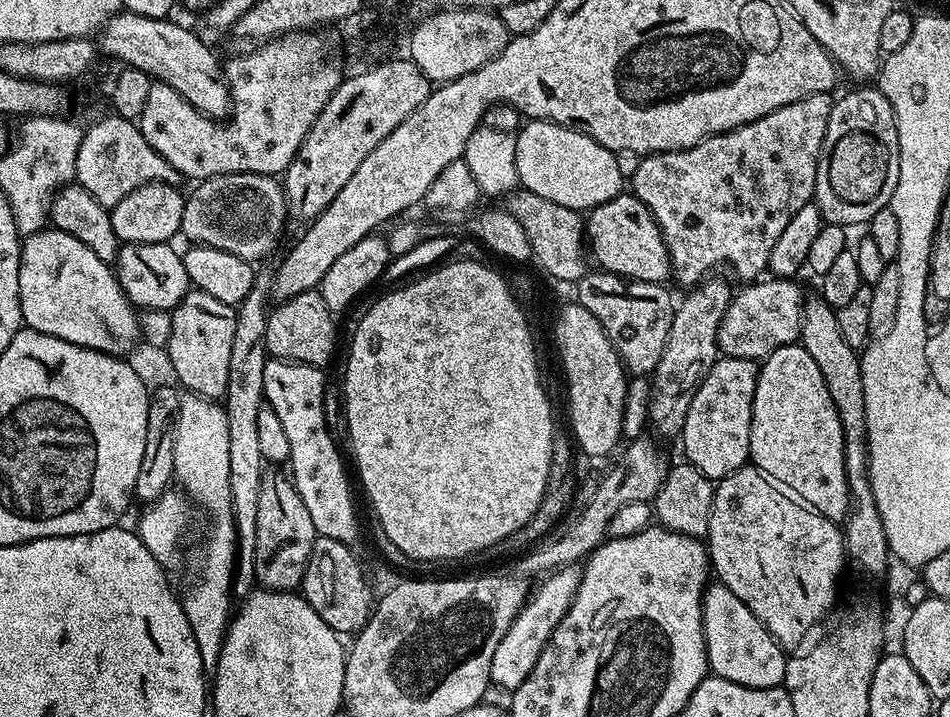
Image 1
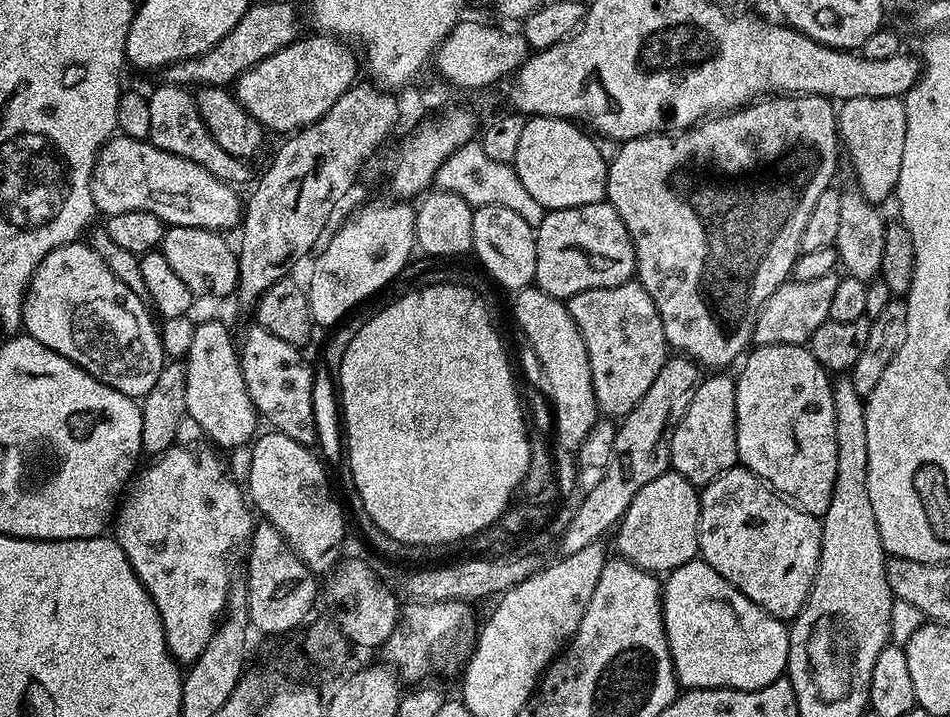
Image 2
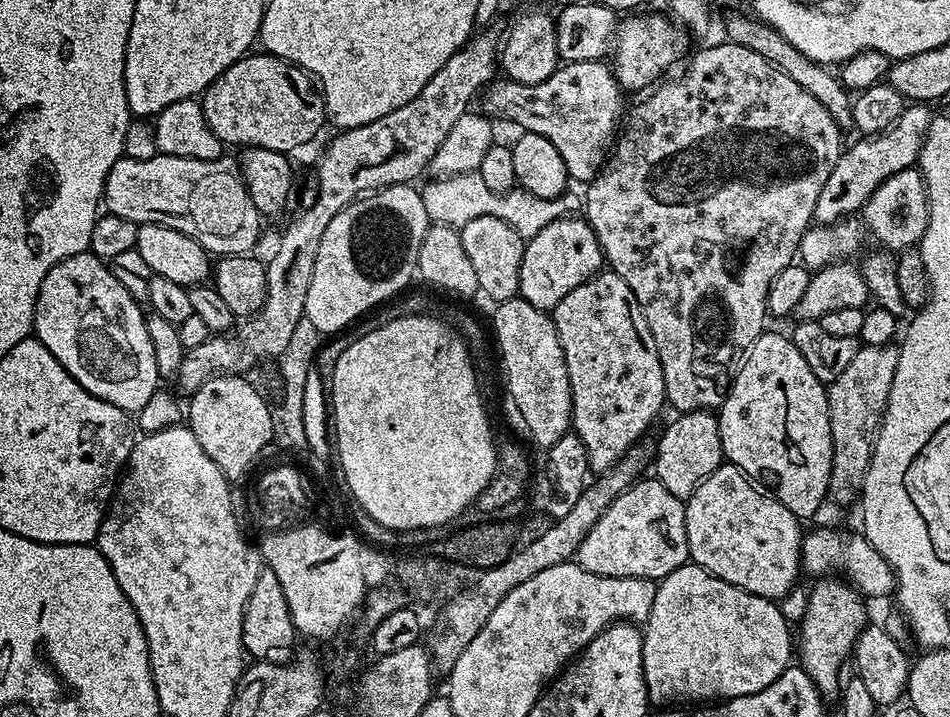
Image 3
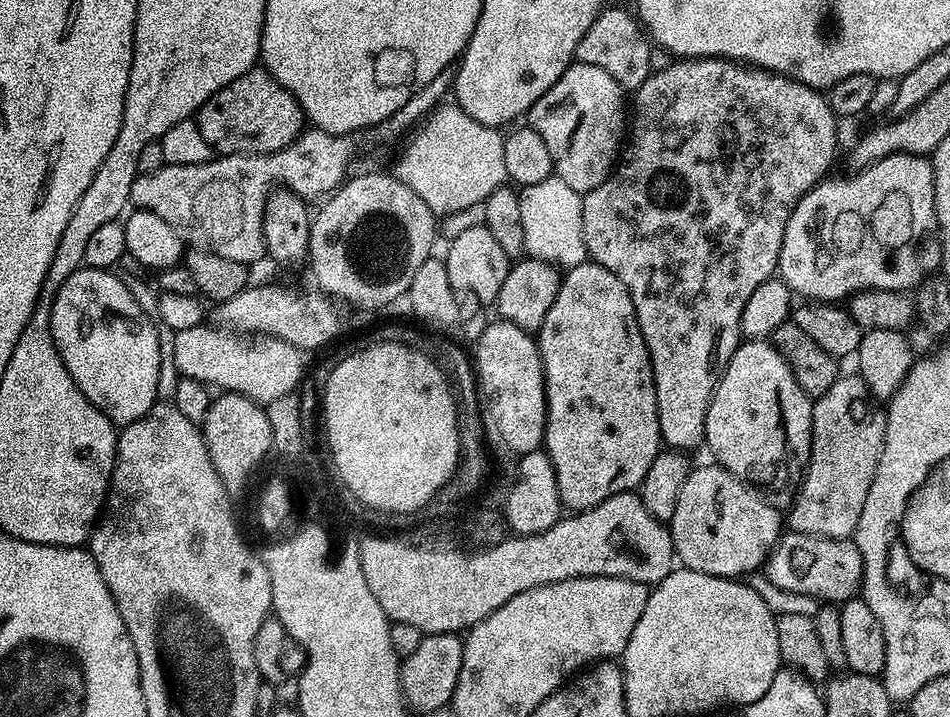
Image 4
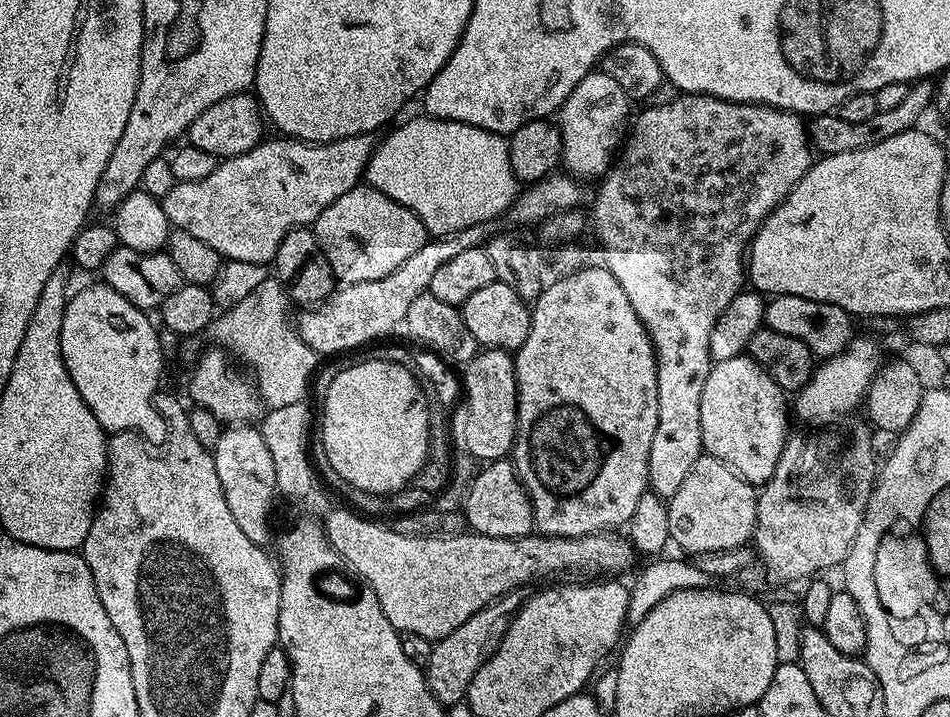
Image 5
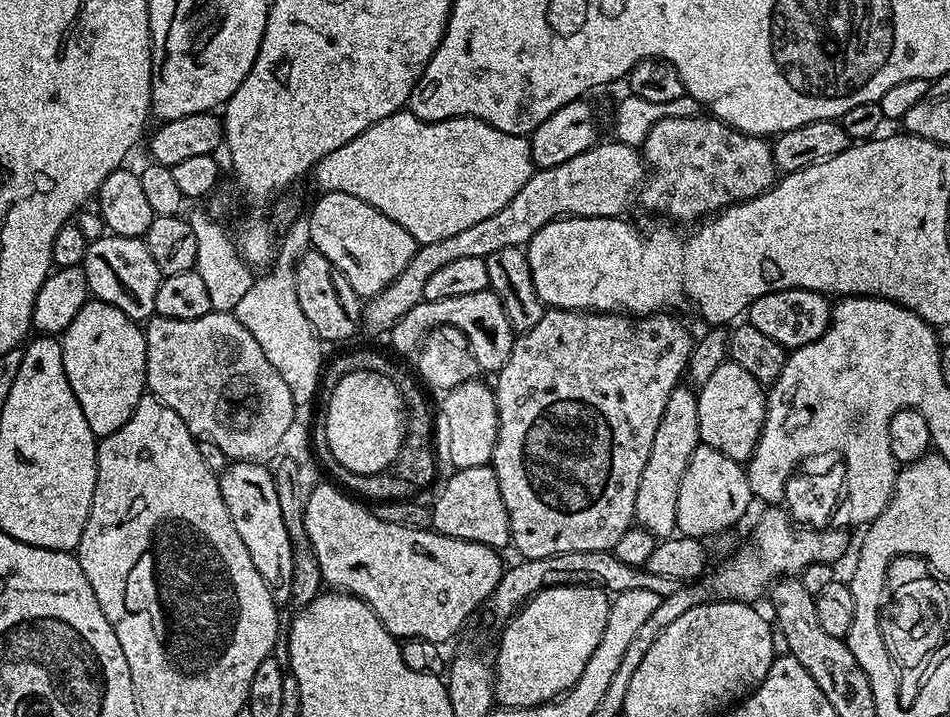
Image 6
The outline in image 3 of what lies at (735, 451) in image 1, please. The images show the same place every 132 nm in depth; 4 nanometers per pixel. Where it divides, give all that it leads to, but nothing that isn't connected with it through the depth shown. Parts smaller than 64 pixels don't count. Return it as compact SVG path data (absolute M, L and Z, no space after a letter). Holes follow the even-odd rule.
M711 411L681 412L675 417L673 424L664 428L660 441L654 448L654 468L656 464L655 479L670 490L680 500L687 501L694 490L708 477L725 463L722 450L722 438L720 437L719 419Z

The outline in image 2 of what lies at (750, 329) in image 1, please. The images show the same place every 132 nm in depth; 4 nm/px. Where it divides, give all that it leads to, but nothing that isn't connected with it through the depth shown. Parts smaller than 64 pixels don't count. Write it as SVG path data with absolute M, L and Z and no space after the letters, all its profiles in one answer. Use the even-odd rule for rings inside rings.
M836 272L822 274L822 278L813 278L811 282L788 279L766 302L760 307L756 315L753 341L762 344L803 344L811 341L814 330L828 320L830 302L834 299L834 290L838 290L840 276Z

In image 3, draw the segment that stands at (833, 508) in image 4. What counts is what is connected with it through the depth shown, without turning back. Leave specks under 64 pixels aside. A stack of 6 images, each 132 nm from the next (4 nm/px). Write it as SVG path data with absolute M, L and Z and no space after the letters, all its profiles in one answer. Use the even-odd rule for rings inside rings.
M864 344L854 354L850 366L832 384L827 385L828 413L832 431L832 473L828 483L828 495L840 504L848 504L861 491L864 475L872 457L872 445L876 433L884 421L884 411L890 398L890 386L894 382L894 370L898 370L899 347L891 344Z

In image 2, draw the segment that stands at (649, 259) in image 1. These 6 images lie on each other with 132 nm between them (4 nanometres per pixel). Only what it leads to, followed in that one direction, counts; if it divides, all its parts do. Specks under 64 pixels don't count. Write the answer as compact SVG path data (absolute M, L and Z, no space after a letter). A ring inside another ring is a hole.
M607 202L553 208L545 211L544 220L536 229L536 279L535 287L556 300L568 301L574 294L591 288L609 288L629 283L636 275L636 251L630 234L614 206Z

